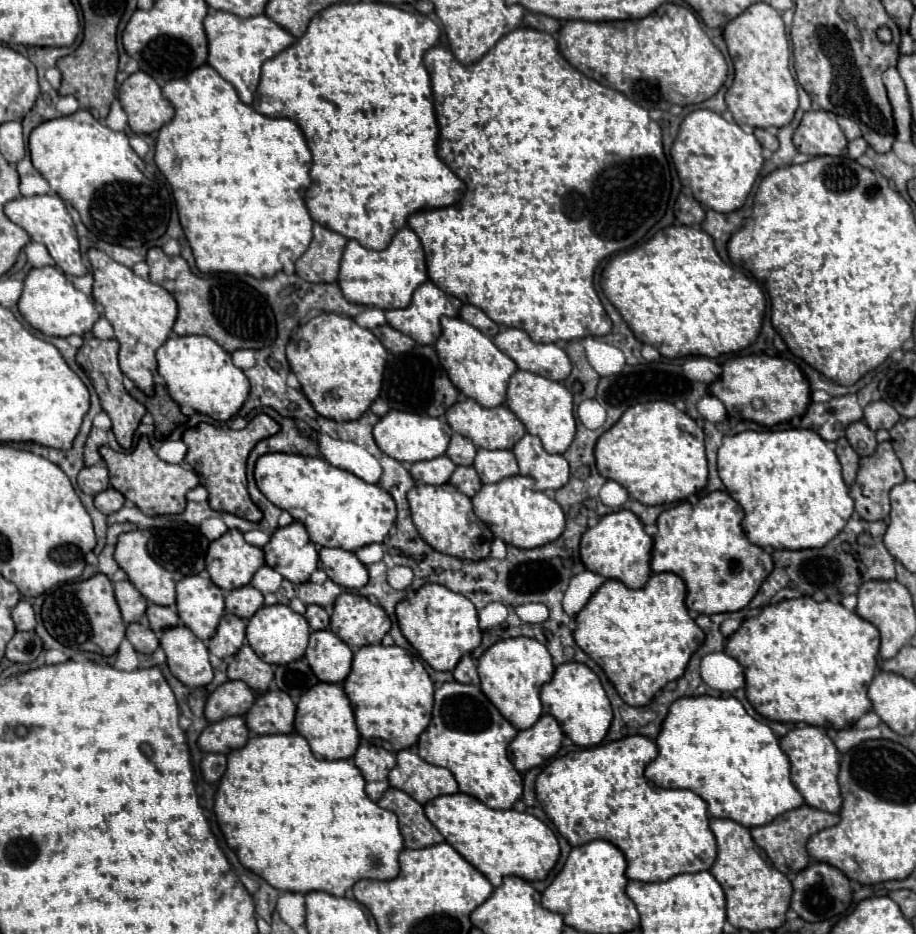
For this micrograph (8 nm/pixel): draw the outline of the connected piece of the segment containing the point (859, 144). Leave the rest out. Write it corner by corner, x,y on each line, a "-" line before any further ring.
860,137
860,139
854,139
854,141
850,141
848,143
848,155
852,157
852,159
858,159
860,155
864,155
864,151
866,151
866,141

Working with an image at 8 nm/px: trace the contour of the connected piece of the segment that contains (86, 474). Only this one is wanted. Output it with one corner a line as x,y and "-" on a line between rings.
104,465
84,467
78,475
78,487
86,495
96,495
108,488
108,471

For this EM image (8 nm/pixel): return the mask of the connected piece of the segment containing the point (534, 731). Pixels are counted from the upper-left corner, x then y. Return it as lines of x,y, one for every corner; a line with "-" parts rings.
542,715
542,717
538,719
538,723
534,723
534,727
524,729
524,731
518,731
518,735
514,737
514,741
510,743
508,753
510,753
510,749
512,749
512,763
514,763
514,767
516,767
520,773
526,773
526,771
532,769
532,767
544,765
548,759
552,759
552,757
558,753
558,749
560,749
560,745
562,745
562,737
564,737
564,733
562,733
558,721
556,721
552,715

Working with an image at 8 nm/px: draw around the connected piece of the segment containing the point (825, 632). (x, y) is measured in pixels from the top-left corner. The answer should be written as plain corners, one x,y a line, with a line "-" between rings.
800,597
800,599
790,599
790,601
780,601
780,603
770,603
766,605
758,615
748,617
742,621
740,629
728,637
726,641
726,653
734,659
738,659
738,663
742,663
744,669
744,677
746,677
746,689
748,689
748,701
750,705
756,709
756,713
760,713
762,717
770,719
770,721
784,721
784,723
808,723
808,725
830,725
834,729
846,729
852,727
852,723
856,719
860,719
866,711
872,709
872,703
866,695
866,685
870,685
874,671
876,671
876,655
878,655
878,647
880,647
880,633
878,629
860,619
854,611
848,611
846,607
842,607
840,603
834,601
814,601
812,597

